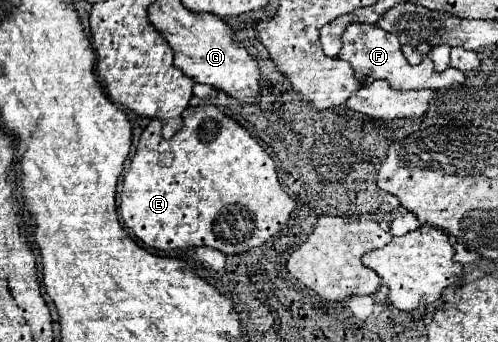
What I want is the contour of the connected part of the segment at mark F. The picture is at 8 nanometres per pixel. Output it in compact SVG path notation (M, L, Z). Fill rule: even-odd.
M352 23L346 33L342 33L342 49L338 53L338 59L348 61L356 73L356 79L362 85L370 85L372 81L384 79L390 83L392 89L444 89L456 83L462 83L466 77L462 71L458 69L444 69L444 71L434 71L433 63L428 57L422 59L422 63L418 67L410 65L406 61L406 57L400 51L400 41L396 41L396 37L392 37L392 33L384 31L384 29L376 29L374 25L360 25L360 23Z

